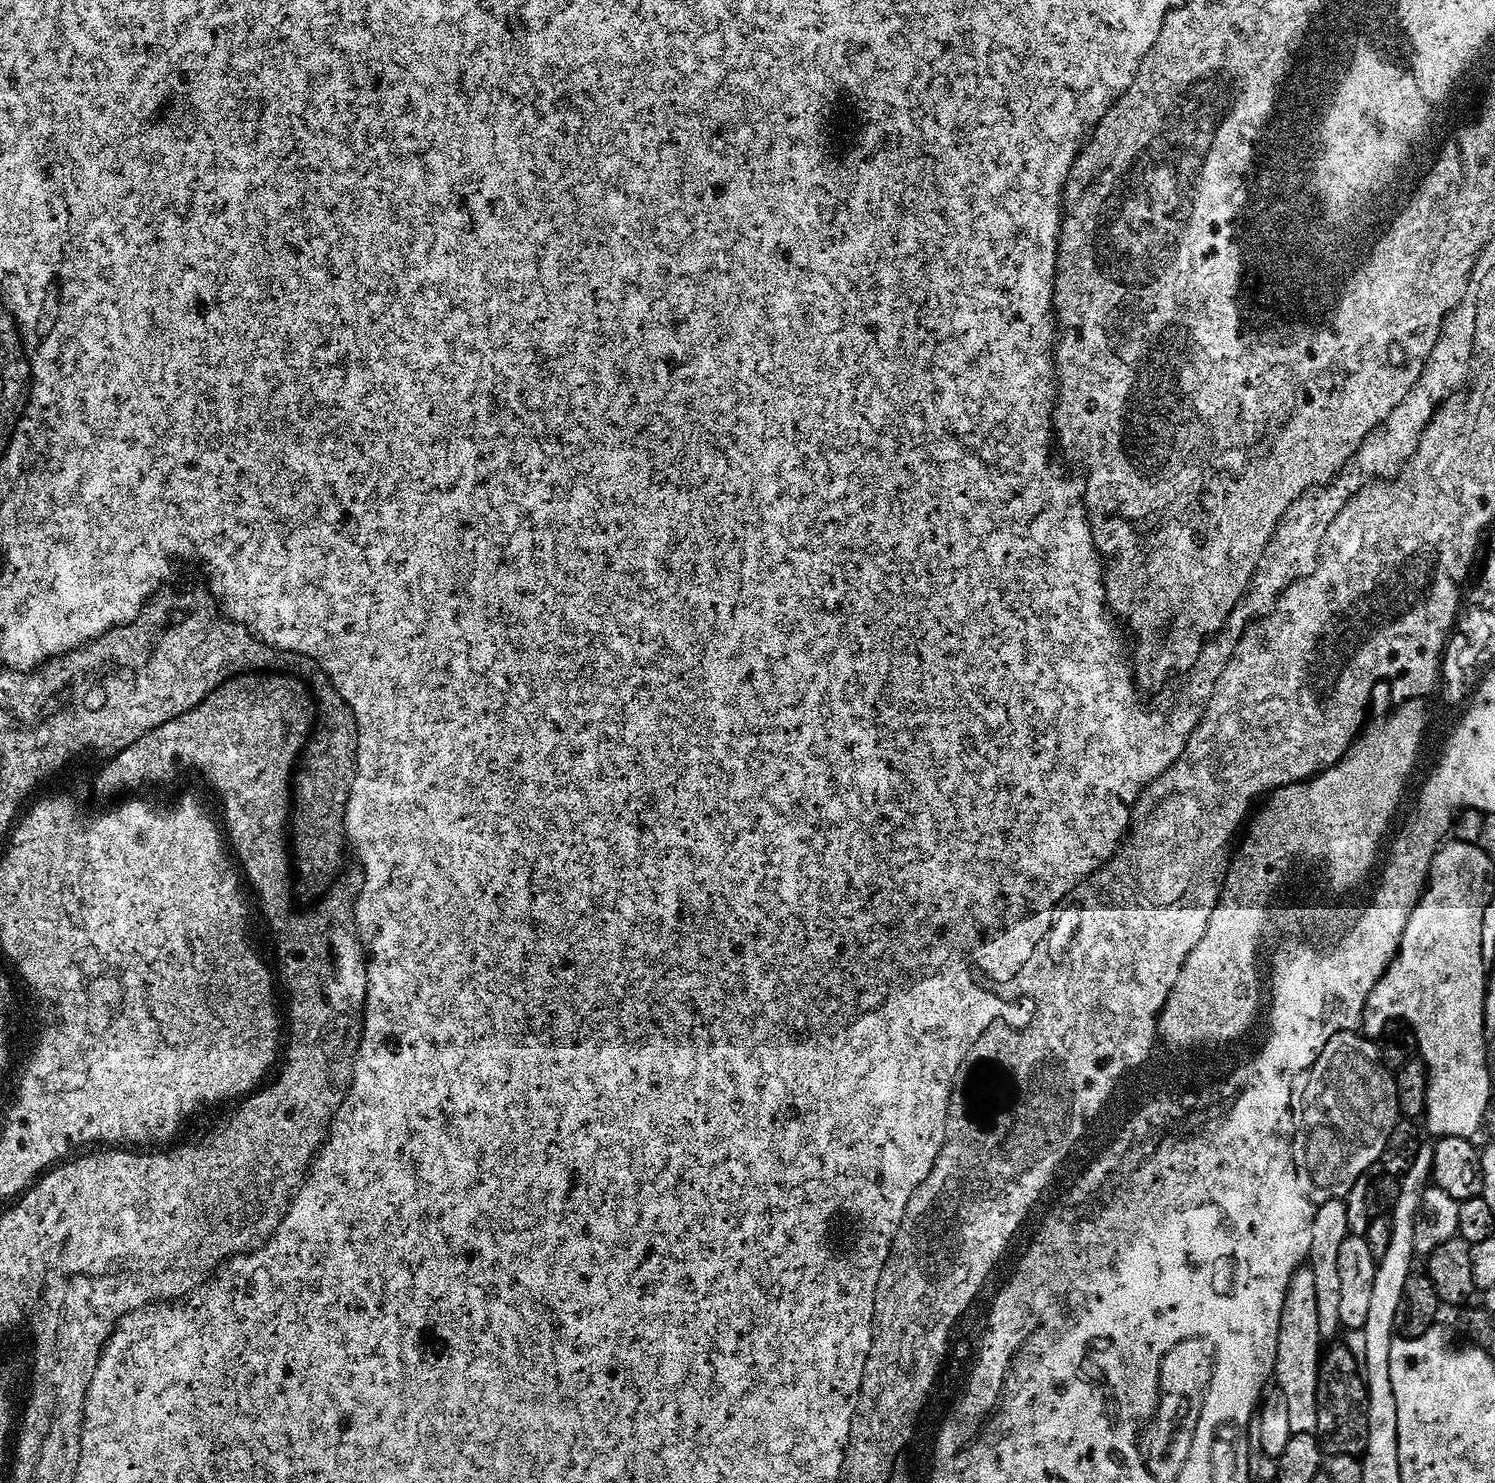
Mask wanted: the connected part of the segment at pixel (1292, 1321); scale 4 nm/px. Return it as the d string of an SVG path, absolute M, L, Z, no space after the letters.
M1302 1266L1294 1274L1288 1287L1286 1302L1282 1310L1282 1326L1278 1330L1278 1358L1276 1359L1275 1387L1286 1394L1286 1411L1290 1417L1292 1435L1310 1434L1316 1436L1320 1431L1320 1362L1322 1341L1318 1330L1318 1289L1314 1287L1314 1270Z

